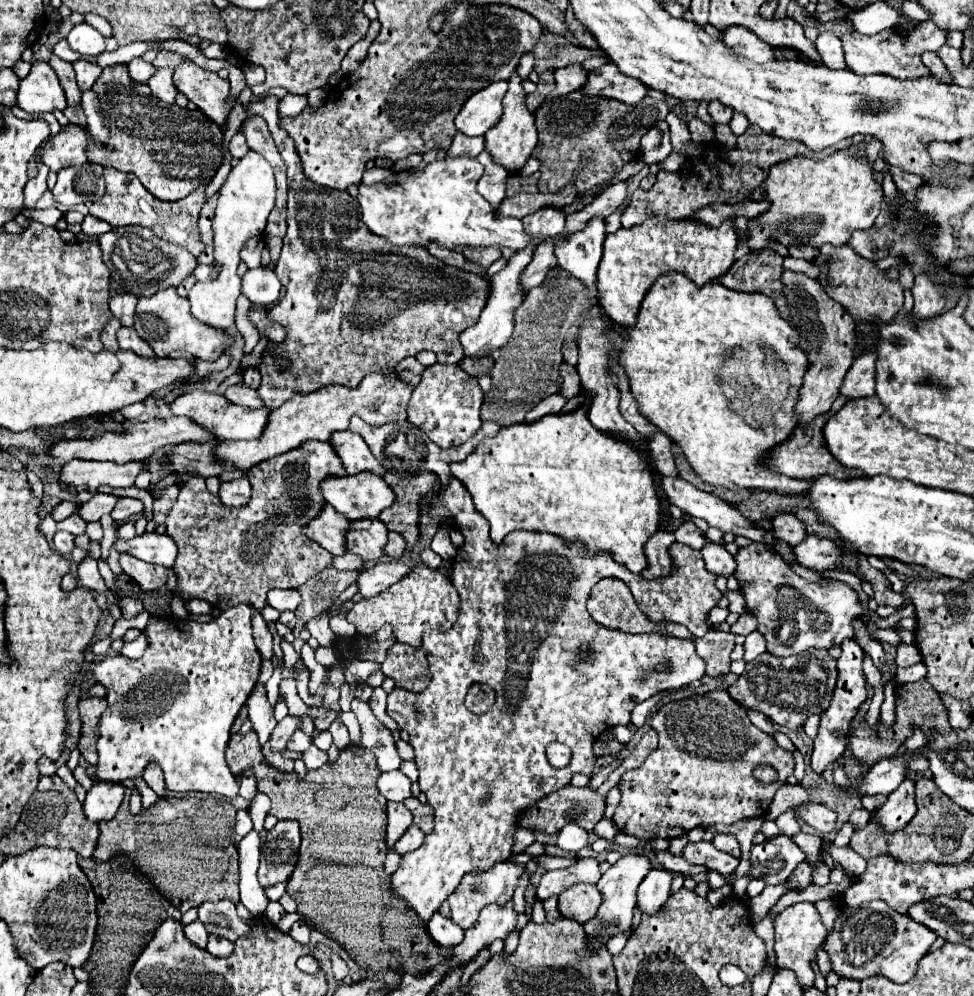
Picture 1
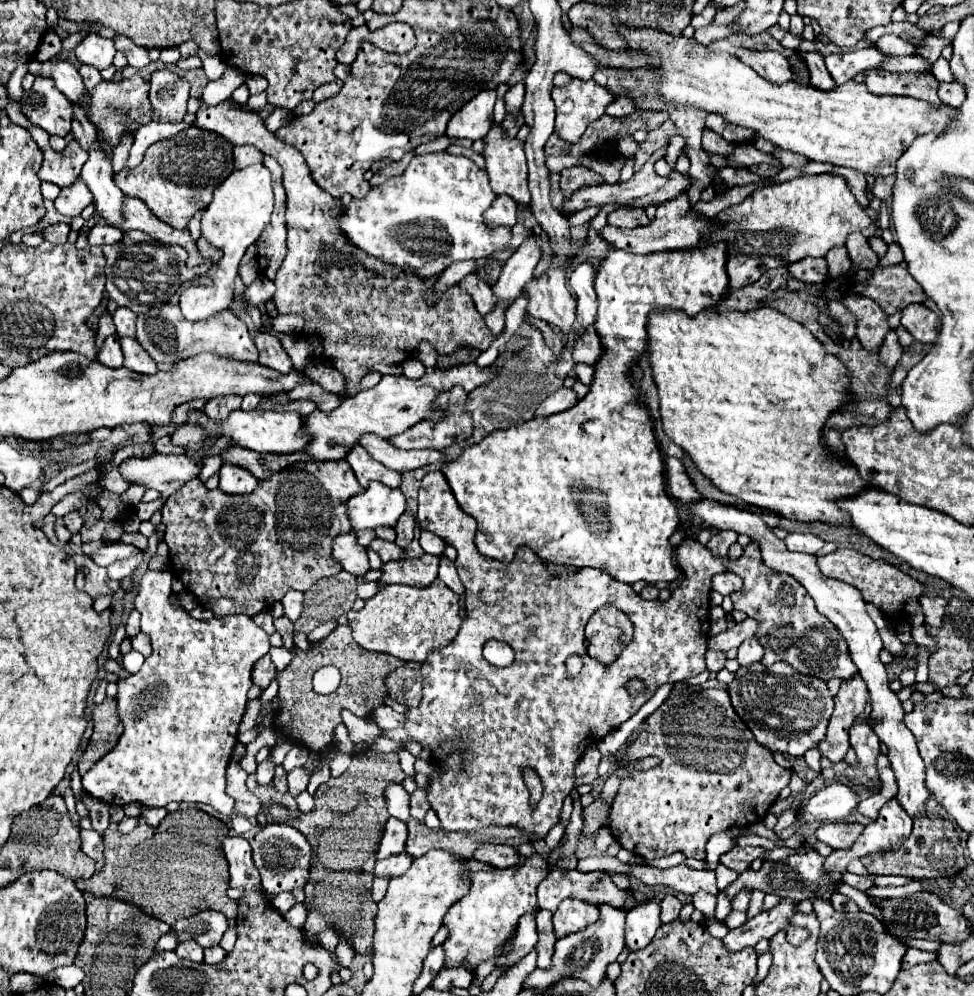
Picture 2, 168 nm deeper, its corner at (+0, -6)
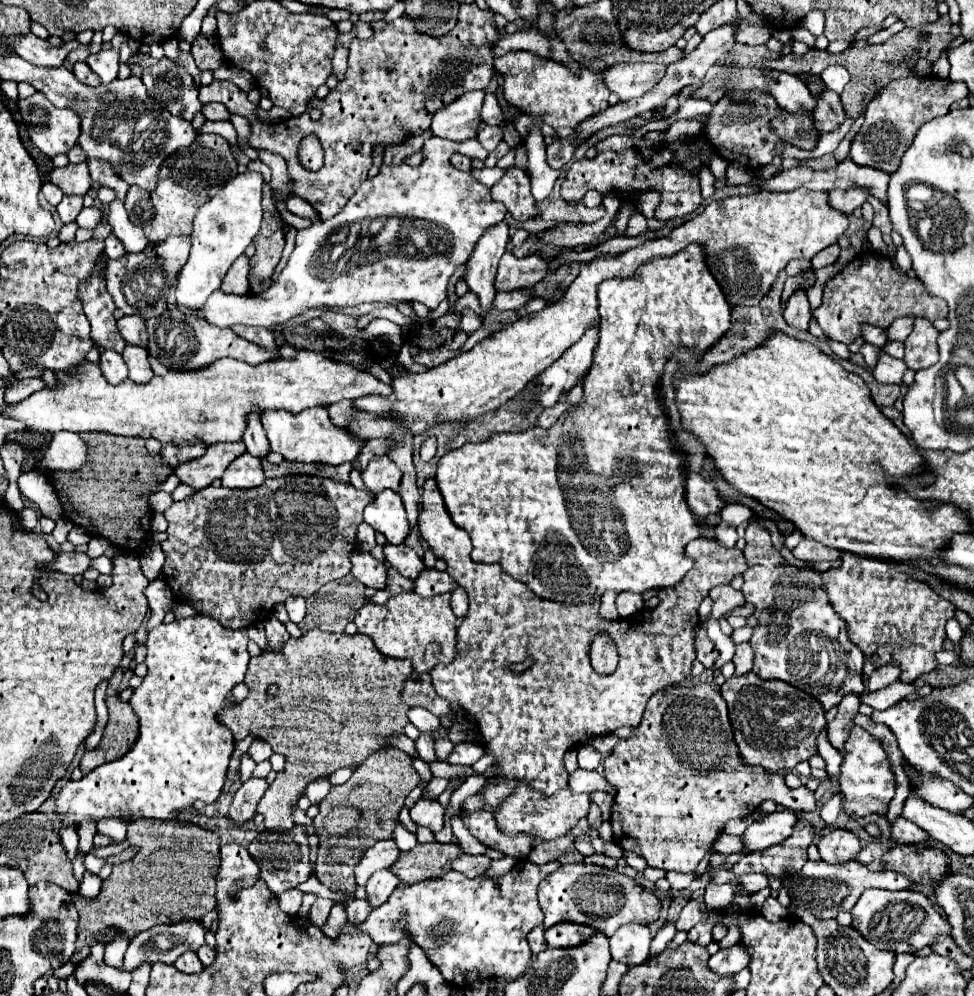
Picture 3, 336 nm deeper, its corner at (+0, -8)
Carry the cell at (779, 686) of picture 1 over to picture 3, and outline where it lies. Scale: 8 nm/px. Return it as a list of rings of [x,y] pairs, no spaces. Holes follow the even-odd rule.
[[[754,672],[728,678],[720,688],[728,704],[728,716],[738,746],[738,756],[746,766],[762,766],[766,772],[794,770],[802,760],[816,754],[816,736],[826,726],[824,710],[808,694],[778,680],[760,680]]]

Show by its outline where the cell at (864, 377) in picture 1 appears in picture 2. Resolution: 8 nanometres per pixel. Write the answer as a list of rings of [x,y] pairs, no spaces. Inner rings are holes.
[[[890,332],[886,338],[884,338],[884,344],[880,346],[880,354],[878,354],[878,360],[882,366],[886,368],[894,368],[896,362],[900,360],[902,356],[902,346],[898,342],[898,336],[896,332]]]

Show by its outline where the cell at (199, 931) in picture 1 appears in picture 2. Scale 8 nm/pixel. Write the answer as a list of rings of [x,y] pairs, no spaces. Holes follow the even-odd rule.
[[[188,940],[188,942],[180,942],[178,946],[176,946],[176,954],[180,956],[180,958],[188,958],[188,960],[192,960],[192,962],[202,962],[202,958],[204,958],[204,948],[198,944],[198,942],[192,942],[192,940]]]

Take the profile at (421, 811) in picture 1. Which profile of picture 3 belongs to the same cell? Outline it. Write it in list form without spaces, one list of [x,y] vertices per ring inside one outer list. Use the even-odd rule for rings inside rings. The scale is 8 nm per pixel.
[[[418,843],[412,852],[400,854],[390,872],[396,874],[400,882],[410,886],[434,876],[442,876],[450,870],[450,862],[460,854],[462,850],[456,843]]]

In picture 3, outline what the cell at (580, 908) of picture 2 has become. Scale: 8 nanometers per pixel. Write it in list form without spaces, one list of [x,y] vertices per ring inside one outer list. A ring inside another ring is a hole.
[[[556,924],[556,928],[548,928],[546,930],[546,944],[548,944],[548,948],[576,948],[576,946],[584,944],[590,936],[592,936],[592,930],[588,930],[584,926],[576,926],[576,924]]]

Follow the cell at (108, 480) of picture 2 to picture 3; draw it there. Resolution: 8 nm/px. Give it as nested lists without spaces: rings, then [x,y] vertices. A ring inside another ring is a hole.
[[[156,492],[156,494],[152,494],[152,496],[148,498],[148,502],[150,502],[150,508],[152,508],[154,512],[164,512],[164,510],[170,508],[170,504],[172,504],[174,500],[172,500],[172,496],[166,494],[166,492]]]

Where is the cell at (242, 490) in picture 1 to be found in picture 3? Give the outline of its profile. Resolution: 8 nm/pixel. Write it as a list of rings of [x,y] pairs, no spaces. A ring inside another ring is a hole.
[[[238,456],[224,472],[222,486],[226,488],[256,488],[264,482],[264,470],[258,458]]]

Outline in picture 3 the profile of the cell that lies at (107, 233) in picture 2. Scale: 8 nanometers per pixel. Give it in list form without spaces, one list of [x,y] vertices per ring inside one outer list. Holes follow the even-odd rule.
[[[110,234],[106,240],[104,240],[104,244],[106,244],[106,248],[104,248],[104,254],[108,256],[108,258],[112,258],[112,260],[118,260],[118,258],[122,258],[126,252],[124,252],[124,246],[120,244],[120,240],[114,236],[114,234]]]

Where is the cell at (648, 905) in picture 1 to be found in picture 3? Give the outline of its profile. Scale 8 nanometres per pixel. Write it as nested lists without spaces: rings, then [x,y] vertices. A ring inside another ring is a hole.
[[[628,924],[618,928],[610,938],[610,952],[616,962],[626,966],[638,966],[648,960],[650,954],[650,930],[642,924]]]

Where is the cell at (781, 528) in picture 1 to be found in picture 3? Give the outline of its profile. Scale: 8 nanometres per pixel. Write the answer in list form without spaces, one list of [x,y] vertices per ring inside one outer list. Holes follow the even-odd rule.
[[[804,538],[804,540],[792,550],[792,554],[794,554],[798,560],[810,560],[810,562],[818,562],[818,560],[838,560],[838,558],[840,558],[840,552],[836,552],[834,548],[822,546],[820,542],[814,542],[814,540],[808,540],[808,538]]]

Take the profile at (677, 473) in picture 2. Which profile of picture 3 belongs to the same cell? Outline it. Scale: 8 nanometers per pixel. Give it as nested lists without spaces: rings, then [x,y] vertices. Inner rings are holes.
[[[690,474],[686,480],[686,502],[690,510],[700,518],[718,514],[726,506],[718,488],[700,474]]]

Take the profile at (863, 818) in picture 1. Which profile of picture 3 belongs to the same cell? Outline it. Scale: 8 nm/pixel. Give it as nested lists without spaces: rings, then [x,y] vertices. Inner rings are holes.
[[[832,830],[820,836],[818,850],[824,862],[844,864],[848,860],[856,860],[860,852],[860,840],[848,830]]]

